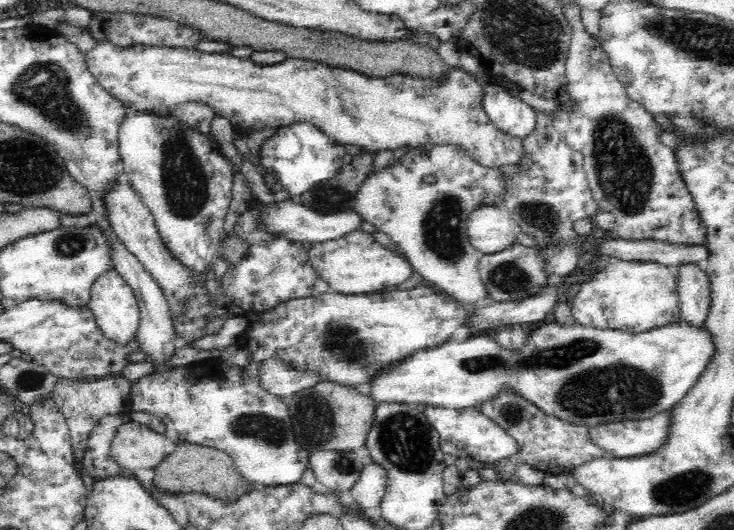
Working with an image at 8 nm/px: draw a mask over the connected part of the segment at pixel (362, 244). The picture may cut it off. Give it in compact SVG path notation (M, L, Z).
M362 229L336 240L314 242L307 253L308 262L316 270L316 275L328 283L330 291L345 295L380 292L384 286L404 282L413 272L404 256L378 243L372 233Z

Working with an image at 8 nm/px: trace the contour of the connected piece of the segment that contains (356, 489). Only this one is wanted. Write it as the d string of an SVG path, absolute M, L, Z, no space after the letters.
M368 460L351 488L351 498L364 508L379 506L389 484L388 469L378 460Z

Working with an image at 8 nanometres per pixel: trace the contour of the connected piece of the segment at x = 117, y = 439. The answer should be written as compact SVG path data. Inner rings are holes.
M128 421L117 428L111 440L112 458L121 468L134 471L139 468L153 469L166 454L166 439L165 433L156 432L147 424Z

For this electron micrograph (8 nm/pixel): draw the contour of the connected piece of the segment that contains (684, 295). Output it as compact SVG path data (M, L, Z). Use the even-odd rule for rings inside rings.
M682 265L675 269L679 294L679 313L681 322L695 330L704 329L711 307L711 284L705 270L700 271L694 265Z

